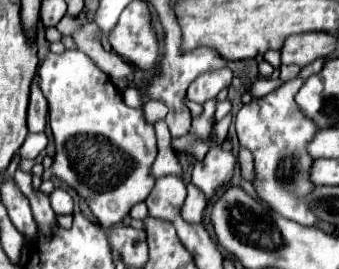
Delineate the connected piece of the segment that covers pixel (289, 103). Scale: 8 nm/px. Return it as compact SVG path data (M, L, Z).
M292 79L276 87L266 97L254 97L252 103L244 105L236 115L236 133L240 145L248 147L254 155L254 191L266 201L276 213L284 215L302 225L318 225L320 219L308 203L308 195L316 189L308 171L312 169L312 155L308 155L308 139L316 135L318 127L312 125L300 107L296 107L296 91L304 85L304 79Z

